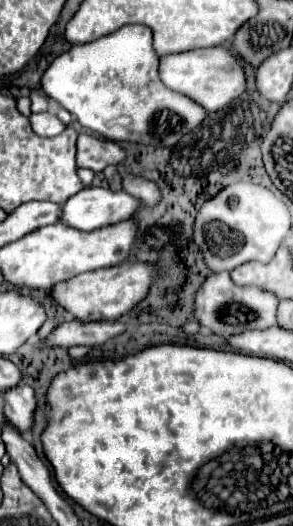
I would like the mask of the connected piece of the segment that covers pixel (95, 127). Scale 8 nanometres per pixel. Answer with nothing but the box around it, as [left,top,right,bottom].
[40,26,206,146]

